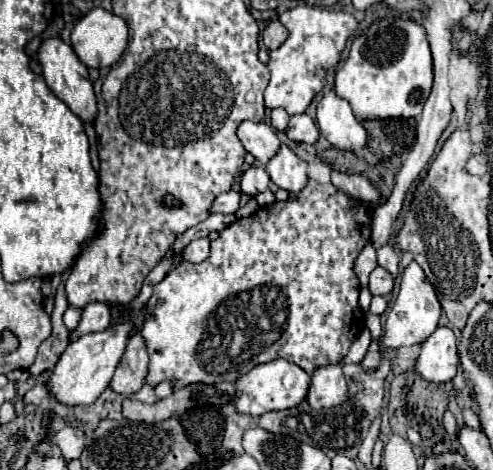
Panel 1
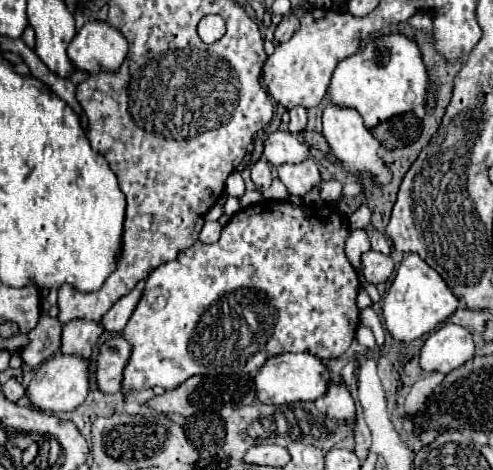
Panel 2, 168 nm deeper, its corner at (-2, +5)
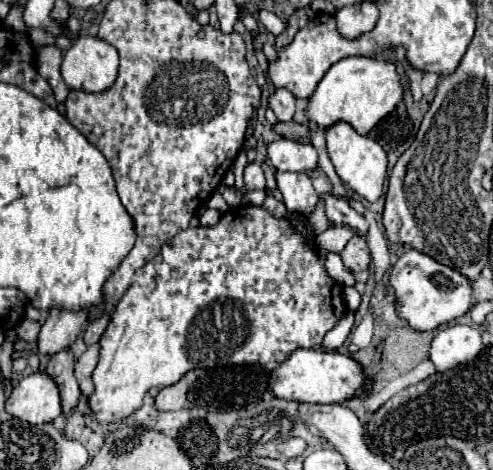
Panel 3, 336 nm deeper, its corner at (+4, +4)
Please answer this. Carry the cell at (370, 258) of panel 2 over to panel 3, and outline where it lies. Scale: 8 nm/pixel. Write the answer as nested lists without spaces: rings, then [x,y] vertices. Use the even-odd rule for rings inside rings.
[[[354,233],[354,237],[346,243],[346,247],[342,249],[340,253],[342,261],[344,261],[344,267],[350,269],[350,271],[362,271],[362,269],[368,269],[370,265],[370,251],[368,251],[368,245],[366,245],[366,239],[360,237],[358,233]]]

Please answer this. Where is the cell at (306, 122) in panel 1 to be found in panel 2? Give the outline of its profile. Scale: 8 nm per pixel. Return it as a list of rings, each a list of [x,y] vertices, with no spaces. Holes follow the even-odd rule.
[[[298,106],[298,108],[292,108],[290,110],[290,132],[292,134],[300,134],[304,128],[306,128],[306,122],[308,122],[308,114],[306,114],[306,108]]]

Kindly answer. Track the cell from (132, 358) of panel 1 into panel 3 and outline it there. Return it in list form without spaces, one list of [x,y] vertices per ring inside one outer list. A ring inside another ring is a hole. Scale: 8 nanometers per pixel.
[[[92,345],[88,347],[82,357],[76,361],[76,367],[74,367],[74,375],[78,379],[78,385],[80,385],[80,391],[84,395],[90,395],[94,391],[94,385],[92,385],[92,371],[98,363],[98,345]]]

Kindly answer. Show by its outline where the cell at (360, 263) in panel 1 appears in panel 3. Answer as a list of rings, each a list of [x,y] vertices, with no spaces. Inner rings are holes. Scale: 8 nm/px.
[[[332,227],[332,229],[316,235],[316,245],[326,251],[340,253],[352,235],[354,235],[354,231],[348,227]]]

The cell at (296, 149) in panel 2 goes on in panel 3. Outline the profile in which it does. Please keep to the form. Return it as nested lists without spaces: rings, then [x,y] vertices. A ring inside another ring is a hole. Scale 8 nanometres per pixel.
[[[278,139],[268,145],[268,159],[282,171],[312,171],[318,167],[318,153],[310,143]]]

